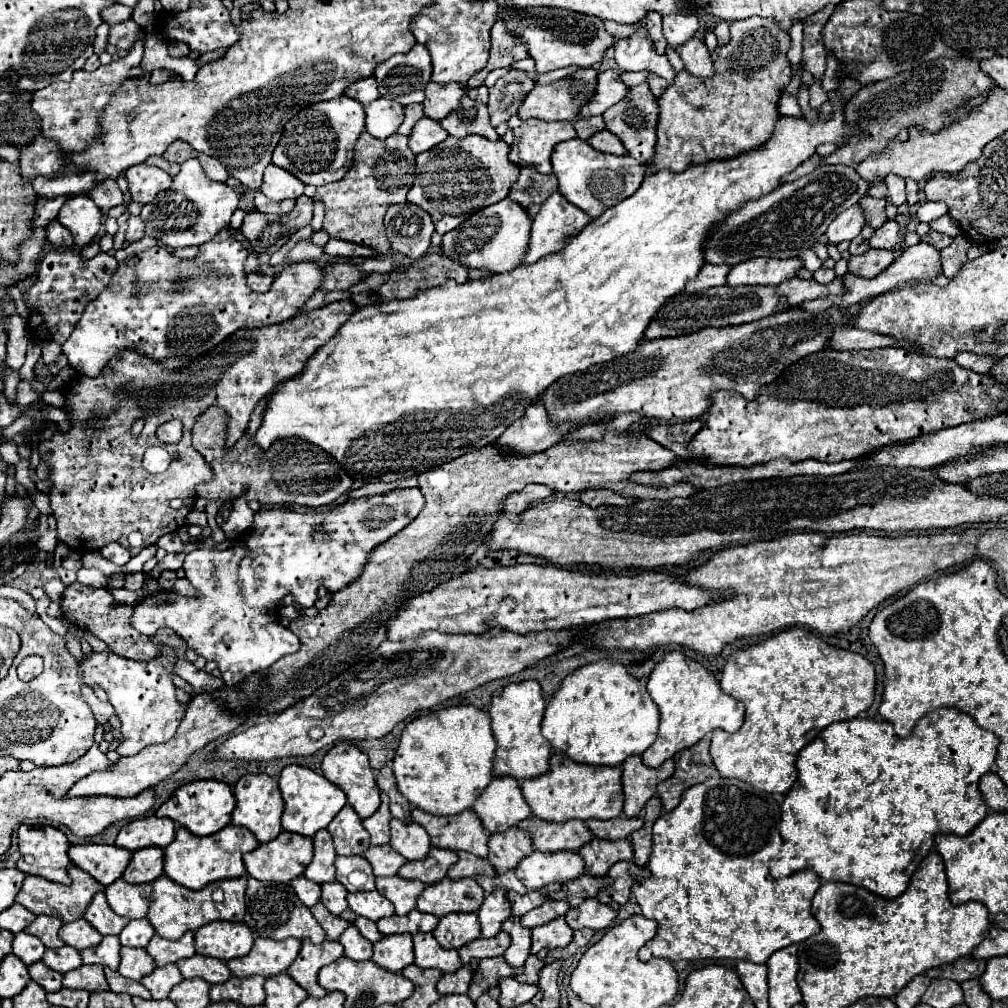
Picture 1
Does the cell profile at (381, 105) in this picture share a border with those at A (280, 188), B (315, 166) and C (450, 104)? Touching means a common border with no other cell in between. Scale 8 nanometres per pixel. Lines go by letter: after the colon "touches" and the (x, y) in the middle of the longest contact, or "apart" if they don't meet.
A: apart
B: touches (365, 118)
C: apart

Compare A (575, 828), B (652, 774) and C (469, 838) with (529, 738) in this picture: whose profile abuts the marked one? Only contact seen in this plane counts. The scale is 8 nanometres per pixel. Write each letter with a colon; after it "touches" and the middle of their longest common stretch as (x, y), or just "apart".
A: apart
B: apart
C: apart

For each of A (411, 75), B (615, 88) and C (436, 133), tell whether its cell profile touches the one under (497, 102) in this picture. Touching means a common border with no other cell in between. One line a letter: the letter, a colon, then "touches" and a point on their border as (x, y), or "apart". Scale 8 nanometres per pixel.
A: apart
B: apart
C: apart

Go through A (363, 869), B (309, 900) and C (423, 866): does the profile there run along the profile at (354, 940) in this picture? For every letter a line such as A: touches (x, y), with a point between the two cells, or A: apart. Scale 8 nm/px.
A: apart
B: apart
C: apart

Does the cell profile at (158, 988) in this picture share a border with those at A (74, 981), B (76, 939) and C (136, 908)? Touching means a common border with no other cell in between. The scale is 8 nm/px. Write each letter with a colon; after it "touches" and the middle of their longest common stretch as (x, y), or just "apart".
A: apart
B: apart
C: apart

